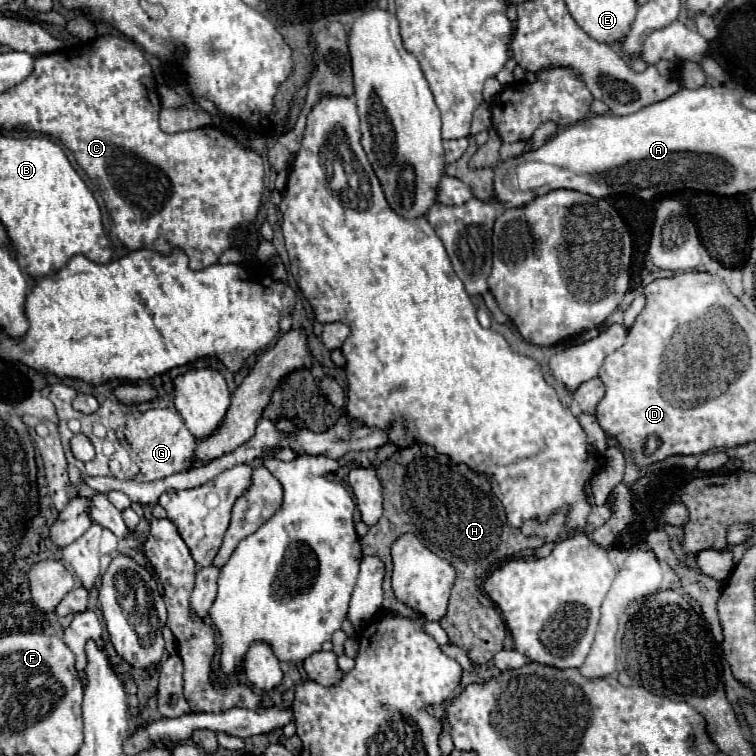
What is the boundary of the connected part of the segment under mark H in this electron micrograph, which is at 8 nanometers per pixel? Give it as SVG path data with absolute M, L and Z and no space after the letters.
M412 445L398 449L388 461L378 467L378 477L384 493L384 513L368 535L360 539L364 555L376 555L386 565L384 575L384 607L396 611L402 617L418 619L418 611L400 603L390 589L392 561L390 545L404 533L416 533L422 543L436 555L450 559L458 577L452 587L448 613L438 621L448 633L450 645L464 649L474 663L488 663L494 653L502 649L507 629L500 613L484 607L476 599L478 579L496 563L508 561L514 553L530 547L544 545L538 537L524 537L520 529L506 525L502 503L490 489L486 475L478 475L466 465L454 465L446 455L436 453L430 445Z

